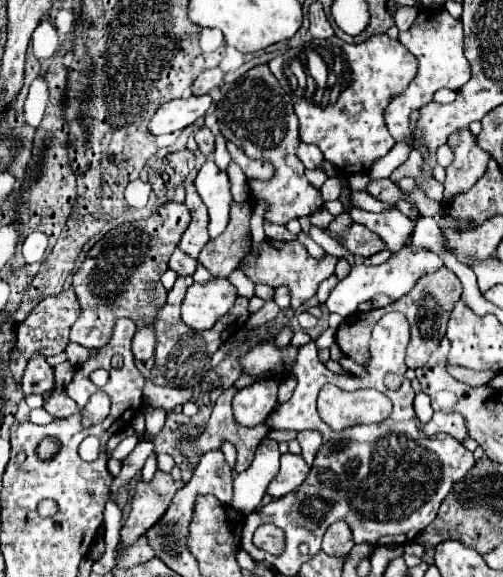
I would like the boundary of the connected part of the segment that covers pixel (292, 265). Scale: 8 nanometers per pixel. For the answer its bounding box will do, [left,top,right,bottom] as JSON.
[239,239,337,309]

